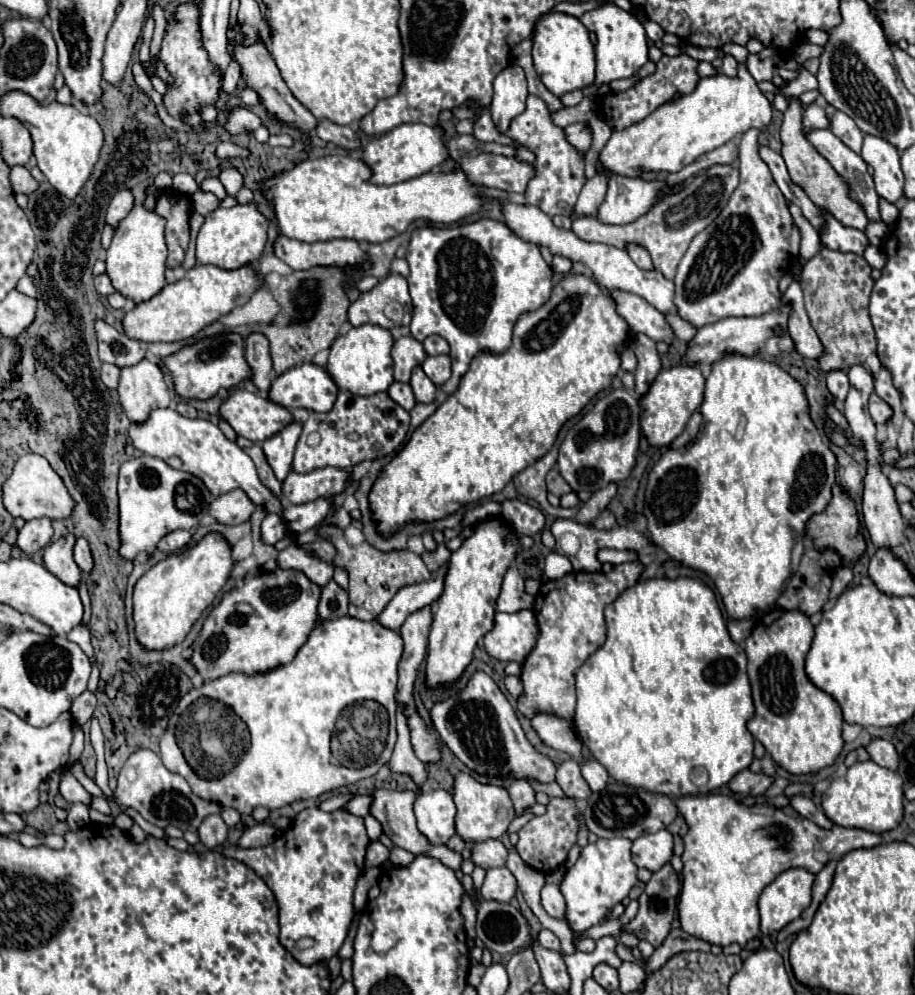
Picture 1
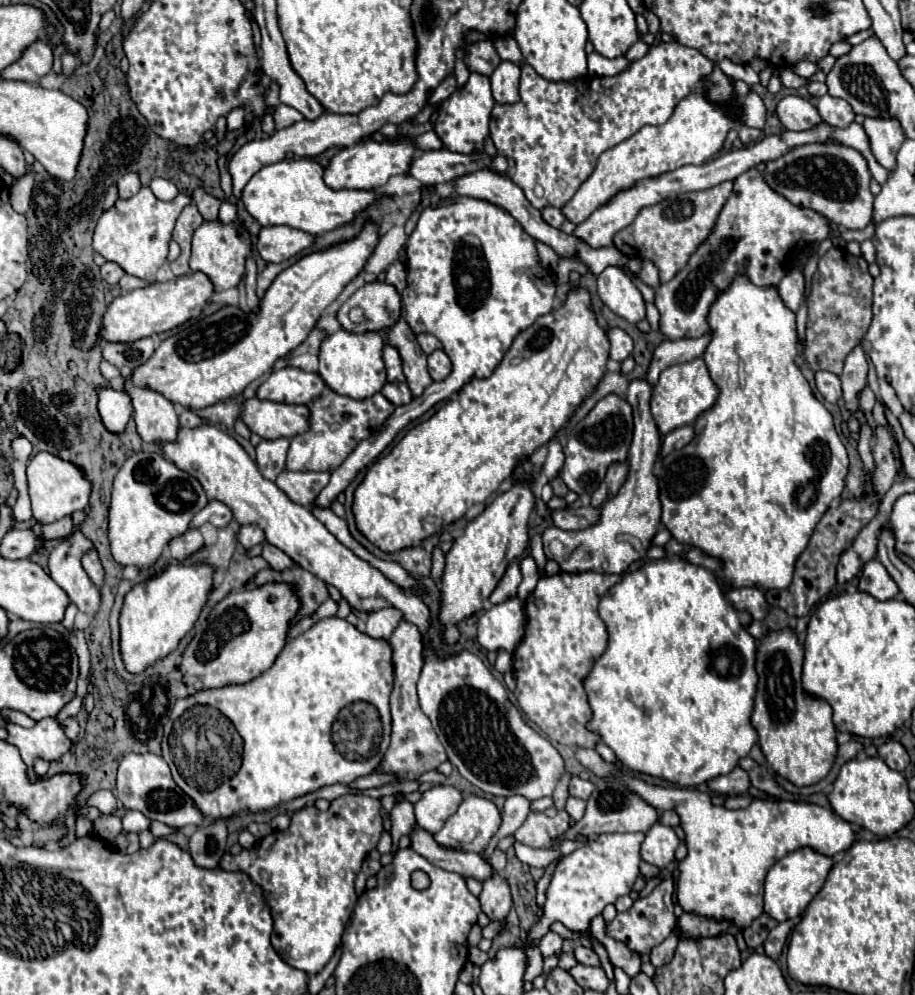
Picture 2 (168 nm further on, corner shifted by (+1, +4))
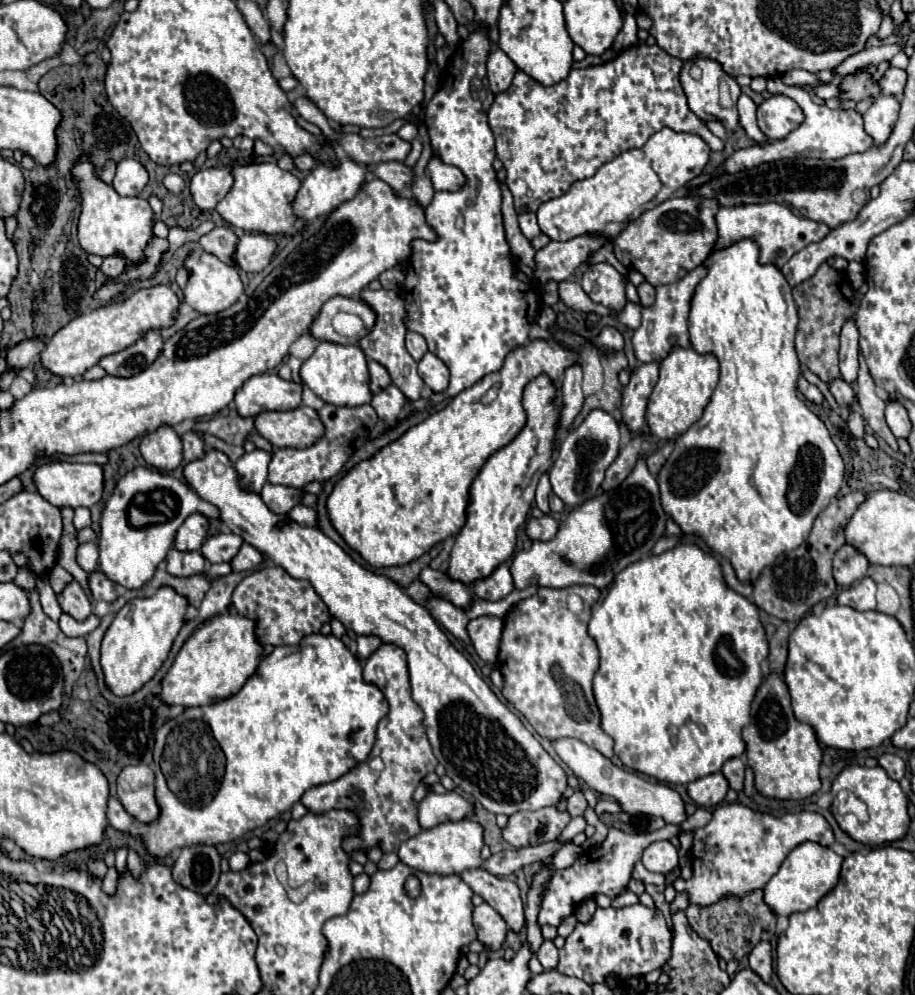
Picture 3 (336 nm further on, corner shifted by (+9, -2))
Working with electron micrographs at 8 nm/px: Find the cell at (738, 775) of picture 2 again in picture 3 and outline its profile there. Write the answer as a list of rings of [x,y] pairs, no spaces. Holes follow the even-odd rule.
[[[712,773],[706,777],[700,777],[692,783],[686,785],[688,797],[706,809],[714,809],[716,805],[720,805],[724,801],[724,795],[728,791],[728,781],[724,779],[722,773]]]

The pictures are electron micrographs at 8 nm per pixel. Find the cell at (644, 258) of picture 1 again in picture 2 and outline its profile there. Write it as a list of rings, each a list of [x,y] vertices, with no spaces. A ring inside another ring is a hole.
[[[648,259],[642,261],[642,269],[640,269],[638,277],[640,277],[646,285],[650,285],[650,287],[658,287],[658,285],[660,285],[660,281],[658,281],[658,267],[656,267],[652,261],[648,261]]]

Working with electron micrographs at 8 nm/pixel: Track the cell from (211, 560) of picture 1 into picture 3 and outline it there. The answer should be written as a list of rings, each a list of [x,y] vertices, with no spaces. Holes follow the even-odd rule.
[[[170,587],[158,589],[152,597],[128,601],[122,607],[122,611],[108,627],[100,649],[104,683],[116,697],[134,695],[162,667],[180,627],[184,625],[186,607],[186,599]]]

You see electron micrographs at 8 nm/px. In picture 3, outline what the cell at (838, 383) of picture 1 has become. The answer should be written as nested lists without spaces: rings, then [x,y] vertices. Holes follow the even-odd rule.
[[[804,377],[798,379],[798,389],[800,389],[800,393],[802,393],[808,401],[812,401],[812,403],[822,403],[822,393],[820,393],[820,389],[818,389],[816,385],[808,383]]]

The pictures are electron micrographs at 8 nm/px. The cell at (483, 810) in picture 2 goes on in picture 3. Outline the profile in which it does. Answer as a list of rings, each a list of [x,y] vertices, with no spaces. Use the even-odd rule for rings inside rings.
[[[470,819],[440,823],[432,829],[426,829],[400,845],[400,861],[410,869],[424,871],[430,875],[458,875],[466,869],[476,869],[482,865],[482,827]]]

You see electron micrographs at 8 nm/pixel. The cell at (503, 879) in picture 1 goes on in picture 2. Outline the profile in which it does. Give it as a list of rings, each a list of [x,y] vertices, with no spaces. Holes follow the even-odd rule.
[[[494,871],[486,881],[482,881],[482,893],[478,899],[488,919],[504,919],[512,907],[508,881]]]

